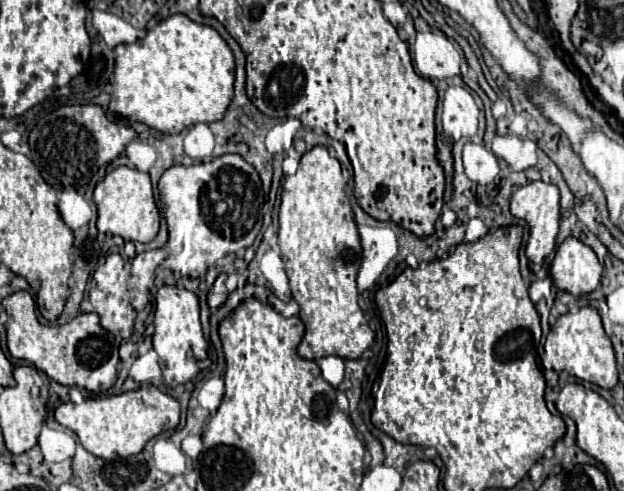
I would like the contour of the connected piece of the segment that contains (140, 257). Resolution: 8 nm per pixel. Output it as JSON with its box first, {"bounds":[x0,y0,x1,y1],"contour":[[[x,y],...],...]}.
{"bounds":[129,248,167,310],"contour":[[[165,248],[147,250],[135,256],[129,280],[129,296],[131,296],[131,306],[135,310],[143,310],[145,304],[149,302],[149,290],[155,280],[155,270],[165,258],[167,258]]]}

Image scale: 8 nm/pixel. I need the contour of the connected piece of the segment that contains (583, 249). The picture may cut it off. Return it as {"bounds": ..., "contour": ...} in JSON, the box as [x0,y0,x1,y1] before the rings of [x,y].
{"bounds":[551,238,603,298],"contour":[[[567,238],[557,248],[551,264],[551,278],[555,286],[575,298],[593,292],[601,282],[601,272],[603,266],[595,252],[577,238]]]}

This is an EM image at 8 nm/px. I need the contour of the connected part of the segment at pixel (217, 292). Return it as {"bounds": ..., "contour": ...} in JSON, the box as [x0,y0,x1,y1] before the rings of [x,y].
{"bounds":[207,274,229,308],"contour":[[[220,274],[211,287],[211,290],[209,290],[207,304],[210,308],[218,308],[227,300],[229,293],[225,285],[226,279],[226,274]]]}

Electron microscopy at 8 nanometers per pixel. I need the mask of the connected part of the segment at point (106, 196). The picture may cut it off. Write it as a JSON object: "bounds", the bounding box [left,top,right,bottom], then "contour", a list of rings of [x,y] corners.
{"bounds":[93,166,159,242],"contour":[[[119,166],[111,170],[95,188],[93,202],[97,206],[97,228],[105,234],[119,234],[125,242],[151,242],[159,232],[159,210],[147,172]]]}

